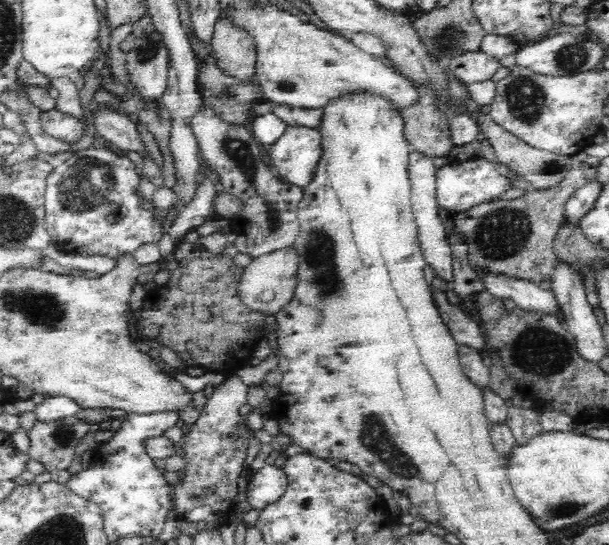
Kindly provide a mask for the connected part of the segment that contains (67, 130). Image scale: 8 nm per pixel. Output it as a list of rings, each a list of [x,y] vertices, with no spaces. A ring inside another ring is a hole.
[[[56,109],[41,111],[39,125],[50,138],[70,144],[80,140],[84,133],[84,125],[80,120]]]

